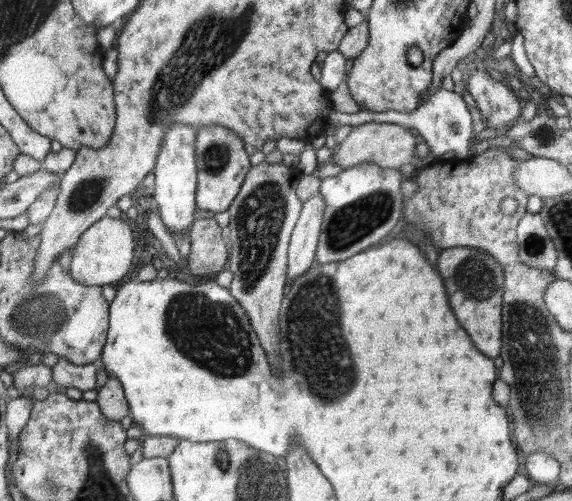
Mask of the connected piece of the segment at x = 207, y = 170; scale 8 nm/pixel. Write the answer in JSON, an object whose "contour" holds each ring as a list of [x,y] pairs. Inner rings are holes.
{"contour":[[[207,125],[197,129],[195,154],[197,165],[196,207],[202,211],[222,213],[230,208],[250,171],[250,155],[244,142],[227,127]]]}

